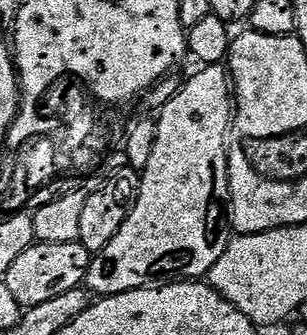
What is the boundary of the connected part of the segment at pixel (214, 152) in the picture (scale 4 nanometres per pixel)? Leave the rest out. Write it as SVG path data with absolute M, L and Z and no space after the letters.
M205 65L203 68L200 68L198 70L200 71L198 71L197 74L194 75L193 78L185 84L185 86L184 84L181 85L179 89L177 89L176 94L173 95L173 97L158 110L158 115L160 115L160 118L157 117L155 119L157 138L154 140L154 148L150 154L149 163L146 164L144 169L142 169L140 176L140 195L138 196L138 200L134 204L134 208L130 212L130 216L126 216L126 224L122 224L122 228L118 228L118 236L114 236L114 240L110 240L110 244L106 244L106 248L102 248L97 252L97 254L92 255L92 263L88 269L86 286L87 289L92 291L93 295L107 296L109 294L121 294L122 292L130 292L131 290L142 290L145 286L155 286L157 284L163 284L166 282L178 282L181 280L200 280L208 275L210 268L214 268L214 264L218 264L218 259L222 257L222 252L226 252L226 248L228 247L230 241L230 214L228 211L230 206L230 203L228 201L228 143L226 139L228 137L228 130L232 127L232 116L234 113L234 91L232 89L230 75L223 65Z

